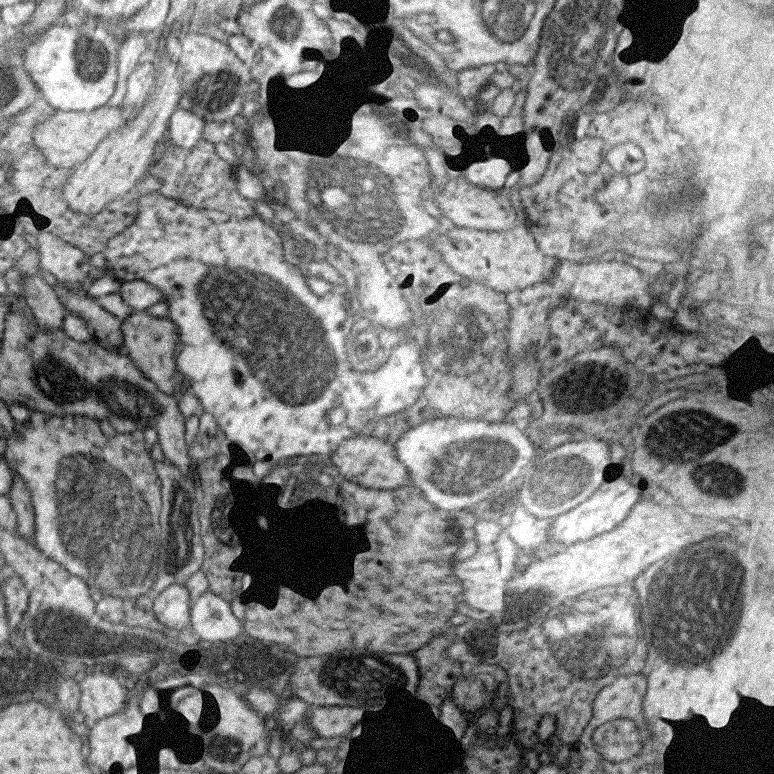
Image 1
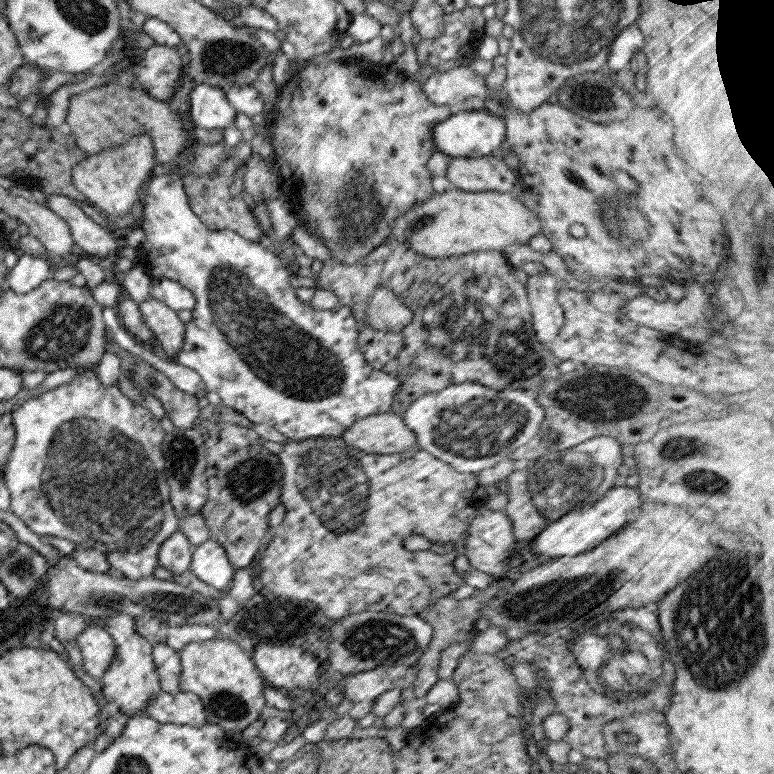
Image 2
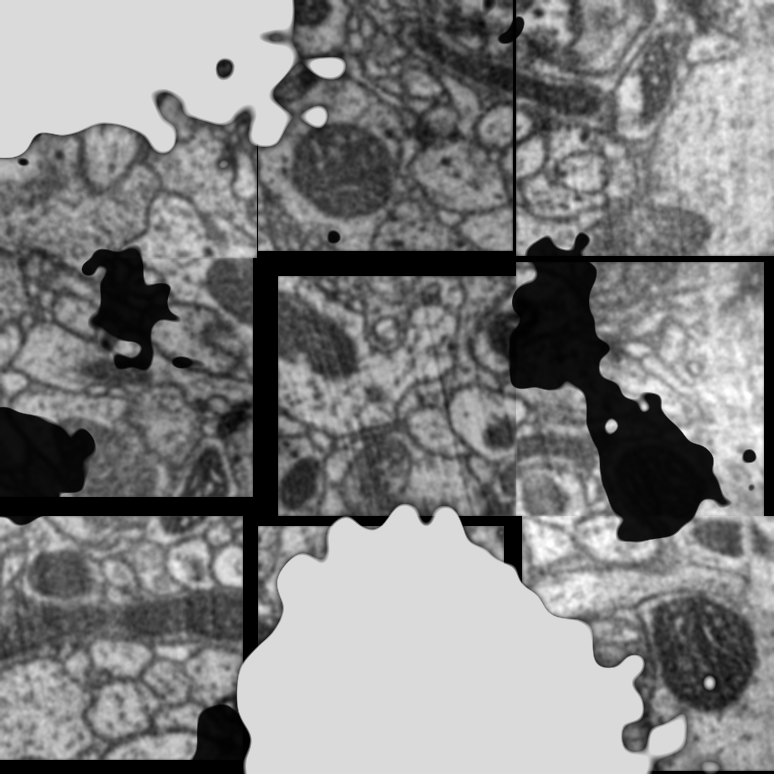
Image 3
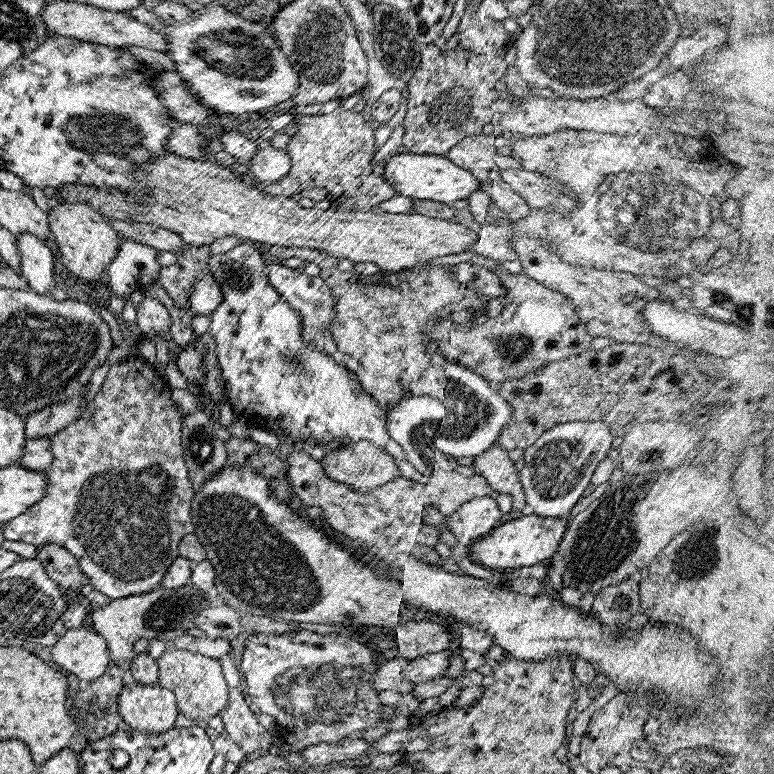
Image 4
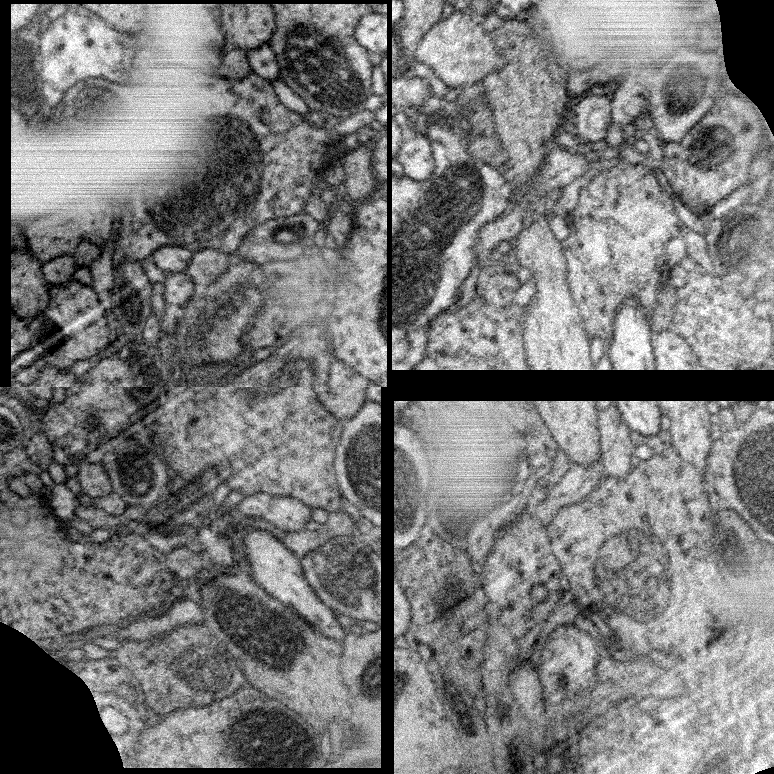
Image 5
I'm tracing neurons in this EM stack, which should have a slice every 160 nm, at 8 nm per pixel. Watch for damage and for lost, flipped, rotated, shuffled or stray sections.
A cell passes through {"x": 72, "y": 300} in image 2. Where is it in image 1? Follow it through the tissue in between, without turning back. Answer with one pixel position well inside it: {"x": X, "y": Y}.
{"x": 38, "y": 369}

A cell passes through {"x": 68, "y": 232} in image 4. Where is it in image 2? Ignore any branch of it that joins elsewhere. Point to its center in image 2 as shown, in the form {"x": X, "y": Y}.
{"x": 109, "y": 181}

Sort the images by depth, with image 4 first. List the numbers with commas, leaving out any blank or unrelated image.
4, 5, 2, 1, 3

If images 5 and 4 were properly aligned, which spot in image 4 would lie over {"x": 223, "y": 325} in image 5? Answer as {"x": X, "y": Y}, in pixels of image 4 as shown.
{"x": 256, "y": 555}

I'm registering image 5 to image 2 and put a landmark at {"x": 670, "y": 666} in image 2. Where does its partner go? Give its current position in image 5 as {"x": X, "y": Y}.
{"x": 210, "y": 700}

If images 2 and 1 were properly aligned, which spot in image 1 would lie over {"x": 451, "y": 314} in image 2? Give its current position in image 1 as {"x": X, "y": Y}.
{"x": 447, "y": 335}

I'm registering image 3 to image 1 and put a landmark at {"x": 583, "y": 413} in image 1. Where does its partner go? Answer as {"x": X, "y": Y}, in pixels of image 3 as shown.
{"x": 559, "y": 429}

